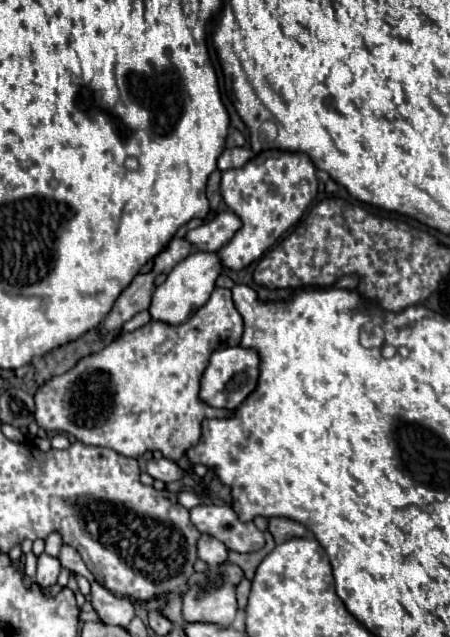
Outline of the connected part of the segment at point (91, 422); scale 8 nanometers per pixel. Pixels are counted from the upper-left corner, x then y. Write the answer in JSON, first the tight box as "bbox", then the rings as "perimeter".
{"bbox":[35,287,243,461],"perimeter":[[[217,287],[217,289],[211,293],[209,301],[207,301],[193,317],[189,317],[185,323],[181,323],[181,325],[169,325],[169,323],[163,323],[163,321],[149,321],[147,325],[143,325],[143,327],[139,327],[139,329],[135,329],[135,331],[131,331],[131,333],[119,335],[113,343],[109,343],[109,345],[103,347],[101,351],[91,353],[91,355],[79,359],[77,365],[75,365],[73,369],[69,369],[67,373],[59,375],[59,377],[53,377],[53,379],[49,379],[47,383],[43,383],[43,385],[37,389],[37,393],[35,393],[35,403],[37,403],[35,421],[37,421],[37,425],[43,427],[45,431],[67,433],[67,435],[75,437],[77,441],[81,441],[83,445],[109,447],[109,449],[113,449],[113,451],[117,451],[117,453],[121,453],[121,455],[125,455],[125,457],[141,457],[145,451],[161,451],[163,457],[177,461],[177,459],[181,459],[181,457],[187,453],[189,447],[193,447],[193,445],[199,443],[199,437],[201,437],[201,421],[203,421],[205,417],[223,417],[223,419],[225,419],[225,417],[233,417],[233,415],[235,415],[235,411],[229,411],[229,409],[213,409],[213,407],[209,407],[207,403],[203,403],[203,401],[199,399],[201,377],[203,377],[203,371],[207,369],[207,363],[209,363],[211,353],[217,351],[217,349],[227,347],[229,343],[231,343],[231,345],[239,345],[239,341],[235,341],[233,335],[235,335],[237,339],[241,339],[241,335],[243,335],[243,319],[241,319],[241,315],[239,315],[239,311],[235,309],[233,301],[231,301],[231,291],[229,291],[229,289]]]}

